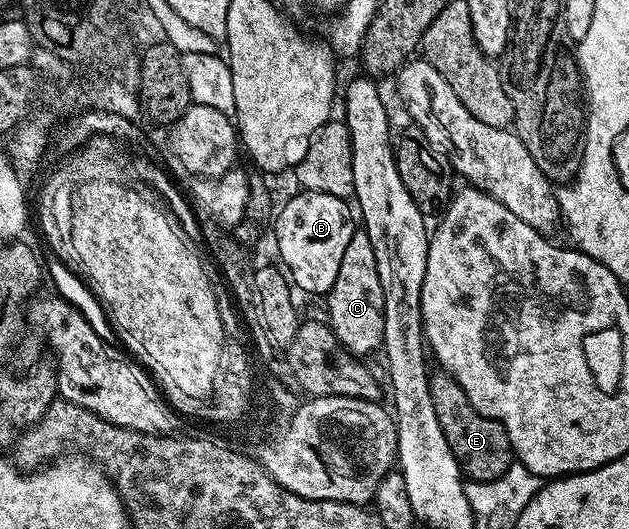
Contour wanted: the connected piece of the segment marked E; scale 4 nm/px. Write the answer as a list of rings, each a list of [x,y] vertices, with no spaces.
[[[440,369],[429,378],[430,401],[434,401],[434,413],[438,413],[438,425],[442,425],[442,433],[446,433],[446,445],[450,445],[450,453],[458,461],[463,478],[474,481],[494,481],[510,469],[514,462],[514,452],[510,445],[510,437],[504,426],[474,409],[470,405],[470,397],[462,393],[462,387],[450,377],[447,371]]]

